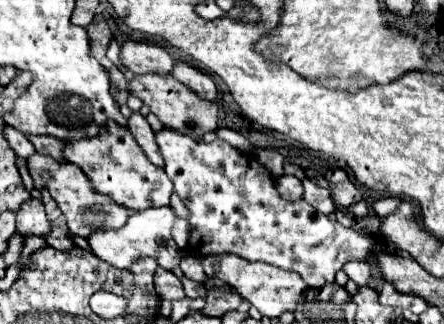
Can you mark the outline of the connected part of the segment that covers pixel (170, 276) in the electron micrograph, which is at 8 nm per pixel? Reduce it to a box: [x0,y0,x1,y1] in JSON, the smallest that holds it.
[155,268,185,300]

